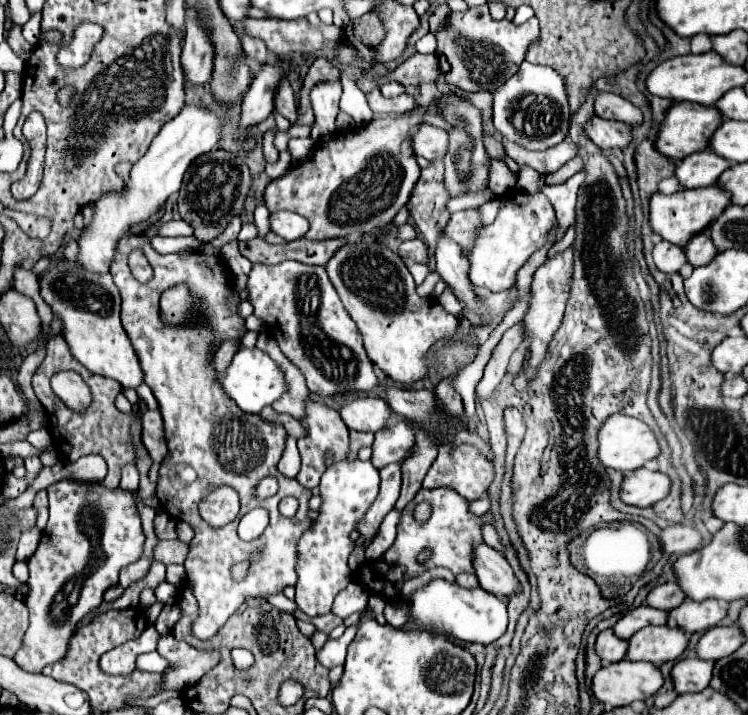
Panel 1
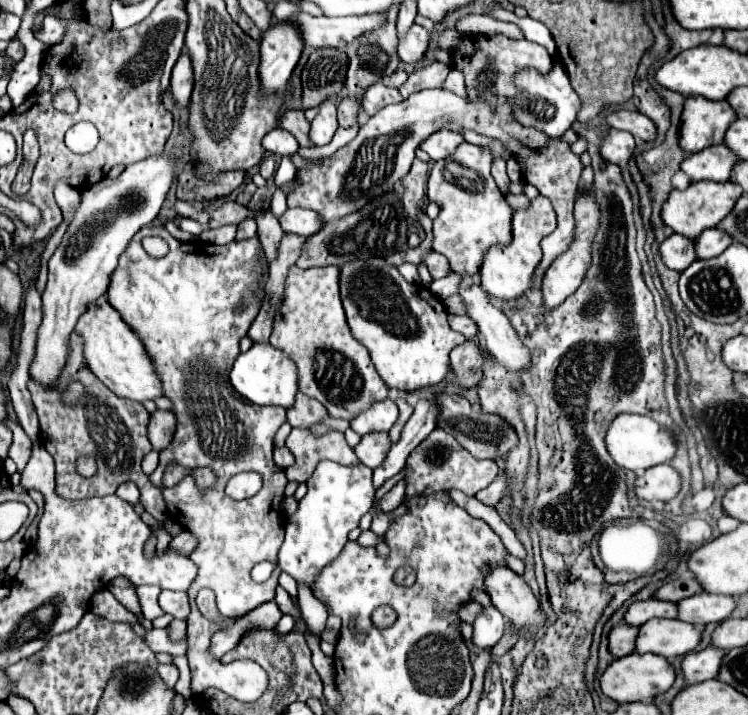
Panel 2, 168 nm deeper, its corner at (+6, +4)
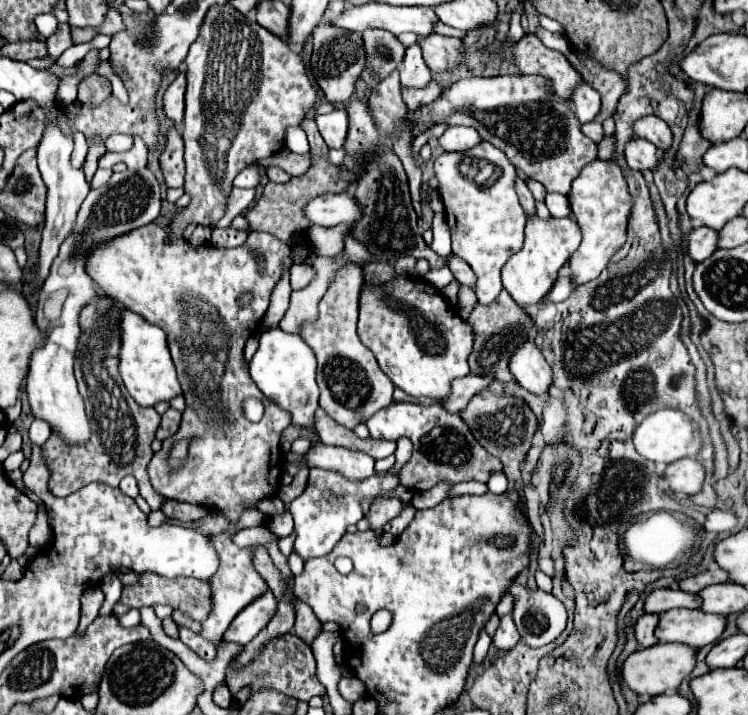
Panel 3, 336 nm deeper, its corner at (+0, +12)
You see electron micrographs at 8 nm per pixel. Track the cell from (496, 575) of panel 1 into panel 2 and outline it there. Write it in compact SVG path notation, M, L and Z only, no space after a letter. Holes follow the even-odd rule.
M494 566L488 570L484 584L492 604L518 632L534 632L544 624L546 616L540 612L536 596L520 574L506 566Z

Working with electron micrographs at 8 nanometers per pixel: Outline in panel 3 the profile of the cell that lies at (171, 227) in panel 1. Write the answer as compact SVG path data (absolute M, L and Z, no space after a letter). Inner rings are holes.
M234 188L232 194L230 194L230 198L228 198L226 214L224 214L224 218L222 218L216 226L218 226L218 228L230 226L232 220L234 220L238 214L242 214L242 212L252 204L254 196L256 196L256 188Z

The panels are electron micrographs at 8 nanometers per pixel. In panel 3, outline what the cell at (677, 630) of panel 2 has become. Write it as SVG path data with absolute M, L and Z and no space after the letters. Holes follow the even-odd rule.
M668 610L660 614L656 636L660 642L682 642L692 648L716 644L726 630L726 618L702 610Z

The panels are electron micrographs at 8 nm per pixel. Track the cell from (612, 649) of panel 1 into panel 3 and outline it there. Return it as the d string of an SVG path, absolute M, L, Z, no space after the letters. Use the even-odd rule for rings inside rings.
M644 614L642 618L638 618L638 622L636 622L636 640L642 648L658 644L658 638L654 636L654 628L656 628L658 620L660 620L658 614Z

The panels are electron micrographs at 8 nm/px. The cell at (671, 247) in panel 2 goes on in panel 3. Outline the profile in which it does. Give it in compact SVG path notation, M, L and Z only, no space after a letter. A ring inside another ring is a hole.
M696 228L688 236L688 254L694 262L702 262L718 248L718 232L712 228Z

